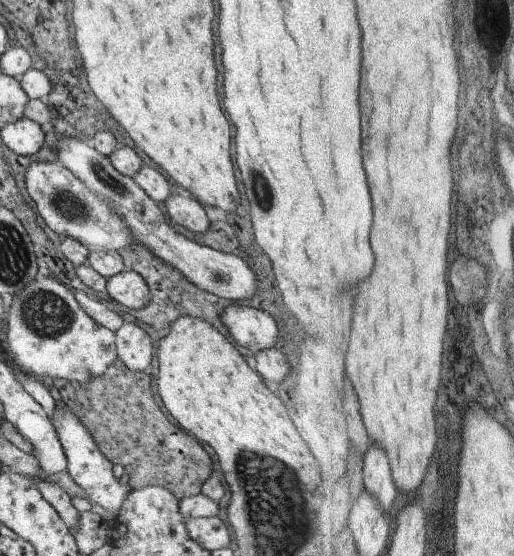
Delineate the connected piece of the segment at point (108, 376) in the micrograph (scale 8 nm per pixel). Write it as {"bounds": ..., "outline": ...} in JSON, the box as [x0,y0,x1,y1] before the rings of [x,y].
{"bounds":[53,360,213,501],"outline":[[[116,360],[107,367],[105,373],[91,381],[67,381],[53,380],[53,385],[58,388],[61,400],[87,427],[92,434],[93,441],[101,453],[107,457],[113,465],[117,465],[117,477],[121,477],[122,483],[128,483],[133,490],[140,490],[145,486],[161,486],[179,501],[184,497],[191,497],[192,493],[200,493],[205,480],[213,474],[213,463],[205,449],[189,434],[173,425],[169,417],[165,417],[165,409],[157,405],[151,377],[147,373],[133,373],[125,367],[121,360]]]}

